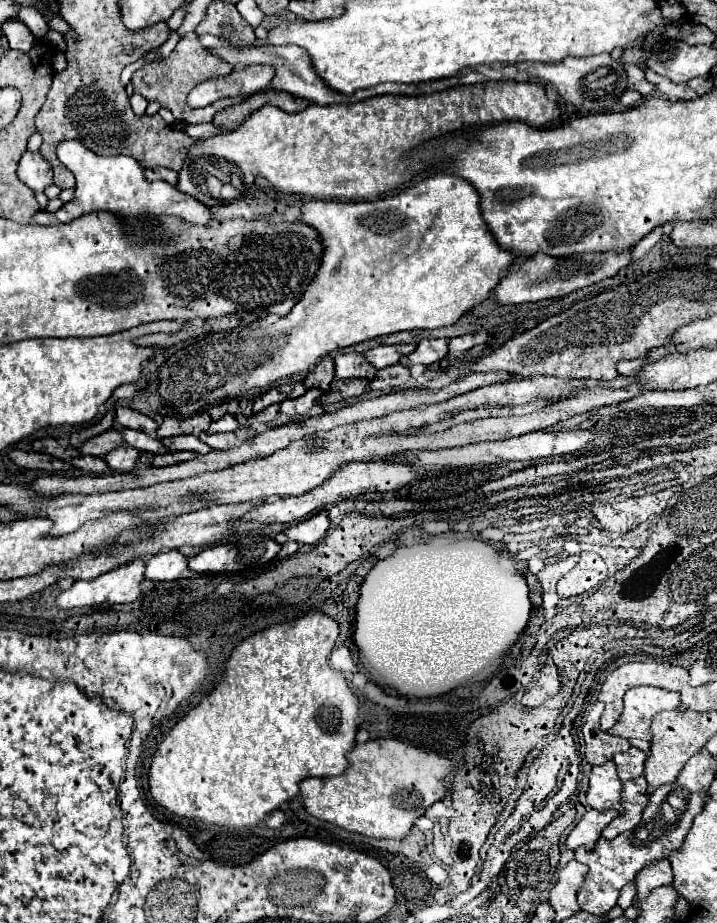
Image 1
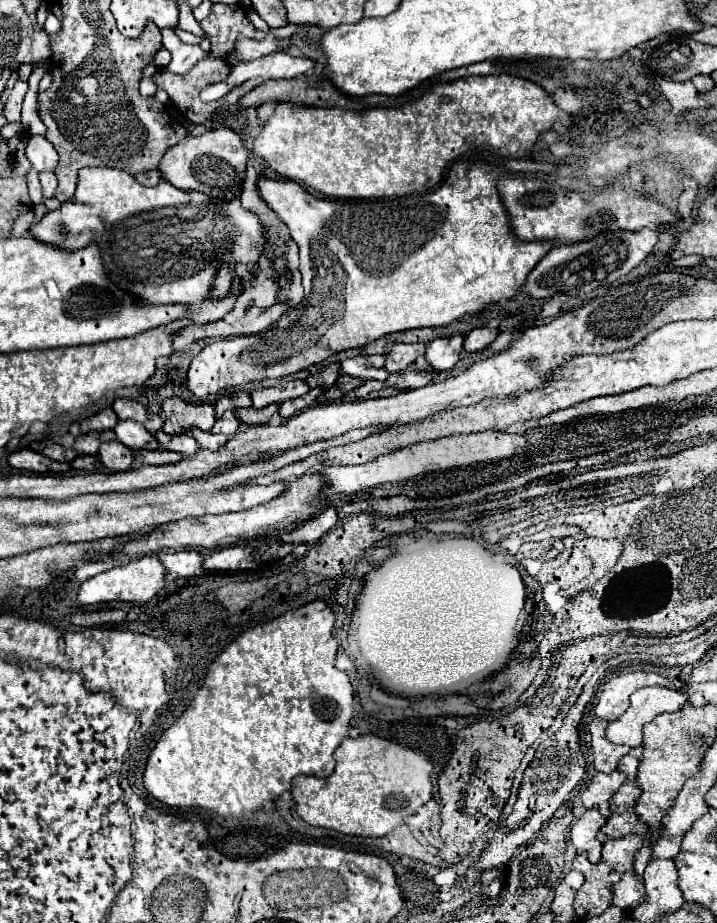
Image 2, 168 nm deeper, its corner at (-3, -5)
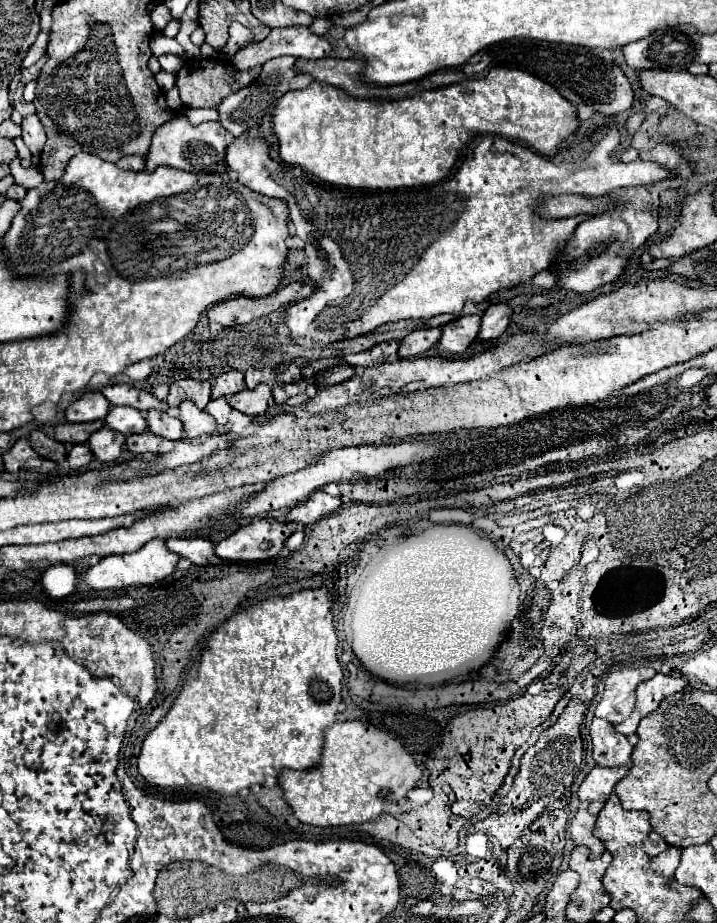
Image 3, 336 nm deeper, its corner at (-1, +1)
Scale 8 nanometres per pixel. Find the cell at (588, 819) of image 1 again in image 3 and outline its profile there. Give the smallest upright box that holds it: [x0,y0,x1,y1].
[570,804,606,858]

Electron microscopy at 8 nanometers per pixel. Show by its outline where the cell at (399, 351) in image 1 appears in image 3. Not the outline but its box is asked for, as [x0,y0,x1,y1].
[398,328,442,358]

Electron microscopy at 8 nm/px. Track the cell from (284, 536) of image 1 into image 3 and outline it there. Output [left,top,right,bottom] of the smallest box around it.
[286,492,340,524]

